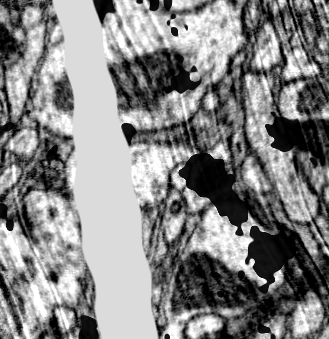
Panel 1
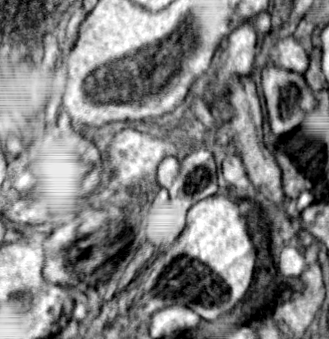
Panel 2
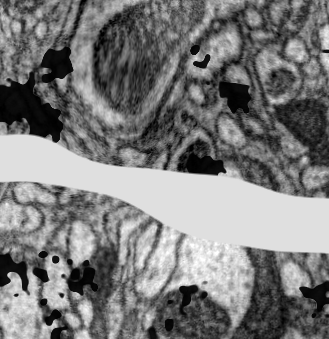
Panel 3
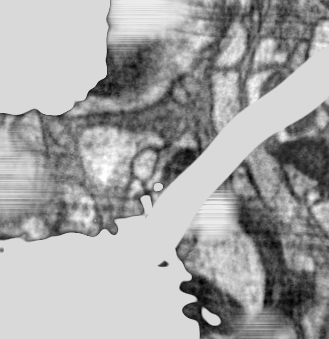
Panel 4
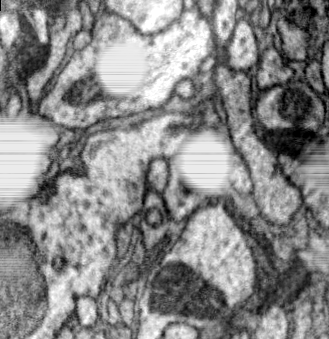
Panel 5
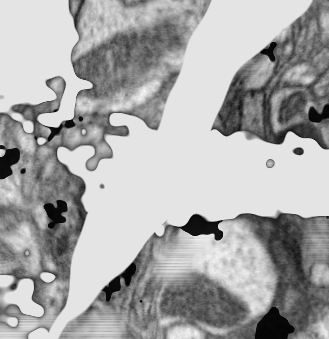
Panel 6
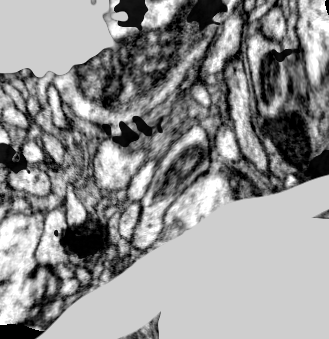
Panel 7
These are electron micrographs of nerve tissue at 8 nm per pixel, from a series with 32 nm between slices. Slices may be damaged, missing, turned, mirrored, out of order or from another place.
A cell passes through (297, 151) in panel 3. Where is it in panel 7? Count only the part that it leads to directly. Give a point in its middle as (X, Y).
(279, 167)

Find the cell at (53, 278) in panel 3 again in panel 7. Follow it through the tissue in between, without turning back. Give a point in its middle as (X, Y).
(51, 250)

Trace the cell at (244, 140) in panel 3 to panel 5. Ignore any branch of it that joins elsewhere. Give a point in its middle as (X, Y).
(239, 179)

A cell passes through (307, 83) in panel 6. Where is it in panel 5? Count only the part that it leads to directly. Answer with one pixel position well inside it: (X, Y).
(273, 70)

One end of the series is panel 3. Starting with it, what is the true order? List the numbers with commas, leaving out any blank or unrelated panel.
3, 7, 2, 6, 4, 1, 5

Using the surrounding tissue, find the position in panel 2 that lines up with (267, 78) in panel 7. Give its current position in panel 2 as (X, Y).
(286, 100)

